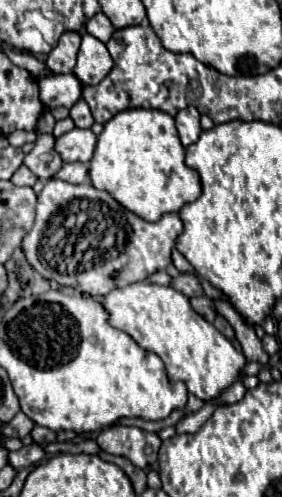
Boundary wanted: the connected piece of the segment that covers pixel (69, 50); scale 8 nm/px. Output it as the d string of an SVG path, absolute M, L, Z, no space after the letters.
M64 32L56 48L48 54L46 66L54 74L70 74L76 66L76 52L80 48L80 40L82 38L78 32Z

